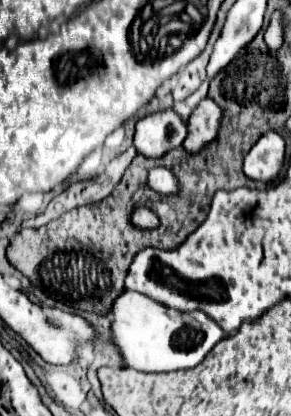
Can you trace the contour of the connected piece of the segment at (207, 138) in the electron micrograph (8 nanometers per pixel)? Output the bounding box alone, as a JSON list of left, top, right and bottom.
[184,97,222,153]

